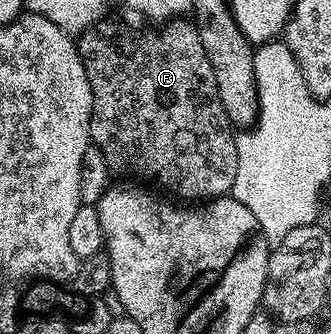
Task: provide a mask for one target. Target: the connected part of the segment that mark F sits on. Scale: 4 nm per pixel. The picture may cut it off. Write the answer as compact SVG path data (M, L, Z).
M180 17L170 20L166 24L167 27L164 31L133 31L127 33L125 31L99 31L100 29L92 29L90 31L82 32L78 36L77 46L79 49L79 56L81 61L85 65L85 77L89 77L89 89L93 93L93 109L91 110L91 141L93 146L99 150L105 157L105 161L111 166L112 172L118 173L119 171L123 175L132 175L135 179L144 179L147 183L156 183L159 187L164 187L167 191L172 191L175 195L180 195L180 200L183 201L210 201L212 199L222 199L231 195L233 189L233 181L237 181L237 145L235 144L235 135L233 134L233 124L227 120L227 115L223 111L223 106L219 100L219 94L217 93L217 81L213 77L213 65L209 65L209 57L205 53L205 45L201 45L201 37L197 33L194 22L188 21L186 18Z

